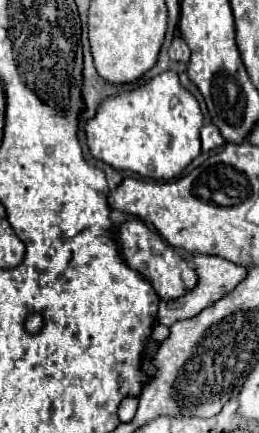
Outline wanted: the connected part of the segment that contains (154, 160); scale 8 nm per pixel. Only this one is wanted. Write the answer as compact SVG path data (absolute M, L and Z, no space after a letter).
M166 71L148 85L120 93L118 97L108 97L96 117L86 125L88 147L96 159L114 169L132 171L156 181L170 181L200 155L202 119L194 95L180 85L174 71Z

